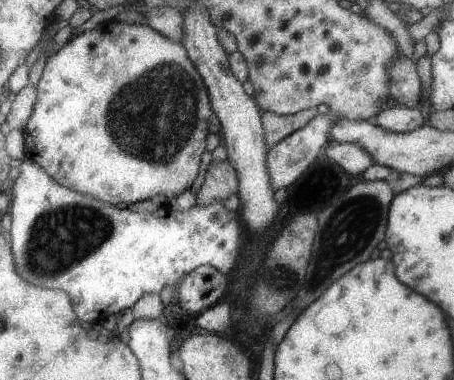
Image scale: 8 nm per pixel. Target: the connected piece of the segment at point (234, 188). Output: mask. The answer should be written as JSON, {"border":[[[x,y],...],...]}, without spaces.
{"border":[[[214,159],[207,168],[205,181],[197,194],[197,203],[205,207],[213,201],[225,202],[231,195],[237,194],[238,189],[237,171],[231,162],[228,159]]]}

